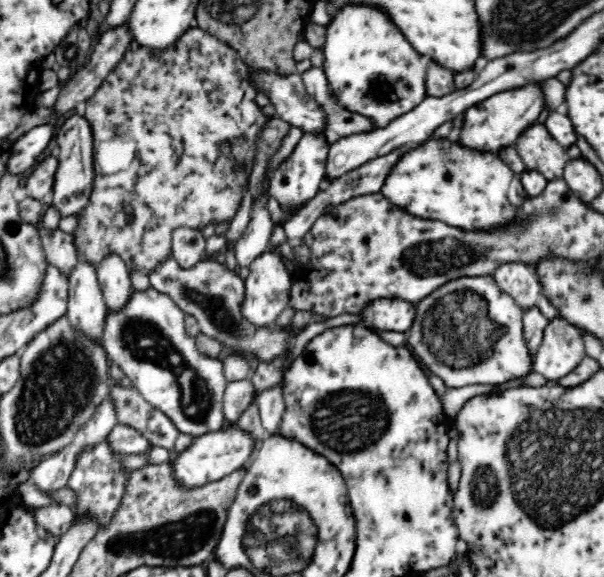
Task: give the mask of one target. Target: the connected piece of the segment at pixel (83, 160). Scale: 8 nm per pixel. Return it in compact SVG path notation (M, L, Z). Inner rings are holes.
M73 115L66 119L57 136L59 155L54 174L52 205L60 213L60 217L78 215L90 203L90 195L94 182L94 139L92 129L86 117Z

